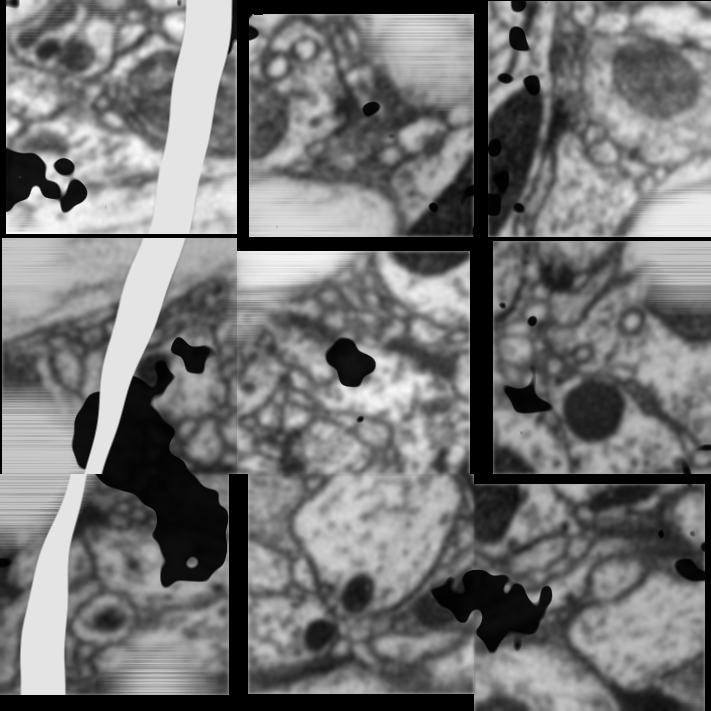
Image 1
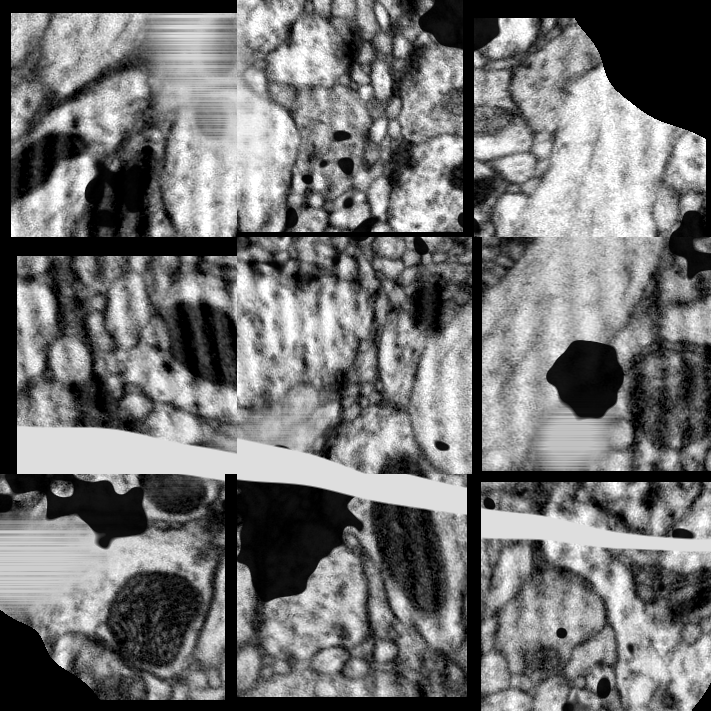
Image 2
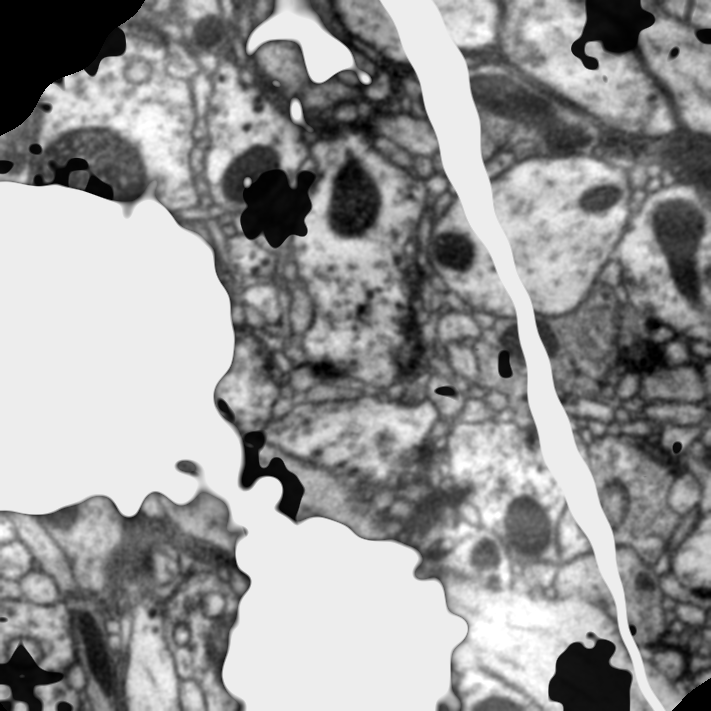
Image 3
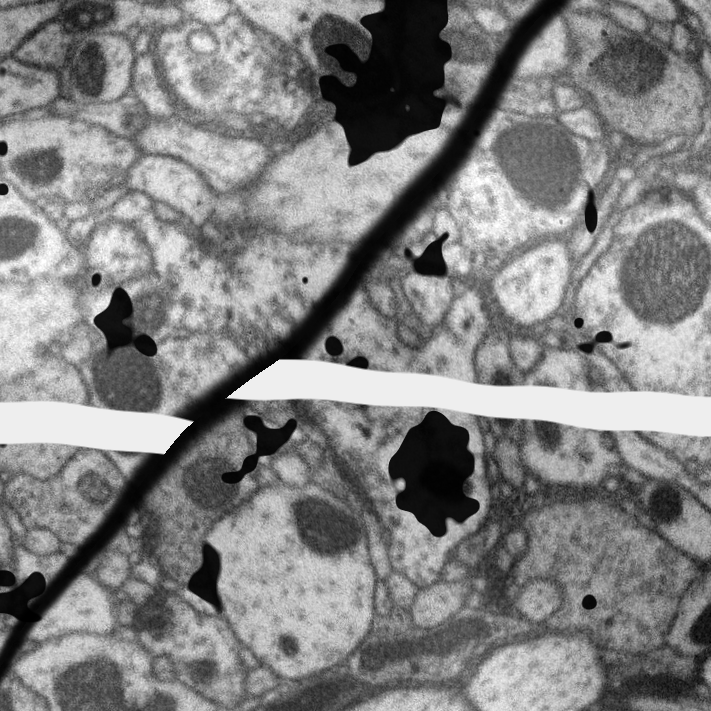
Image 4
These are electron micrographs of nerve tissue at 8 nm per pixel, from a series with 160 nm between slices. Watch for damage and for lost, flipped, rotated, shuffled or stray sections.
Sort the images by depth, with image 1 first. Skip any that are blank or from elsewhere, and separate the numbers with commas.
1, 2, 3, 4

